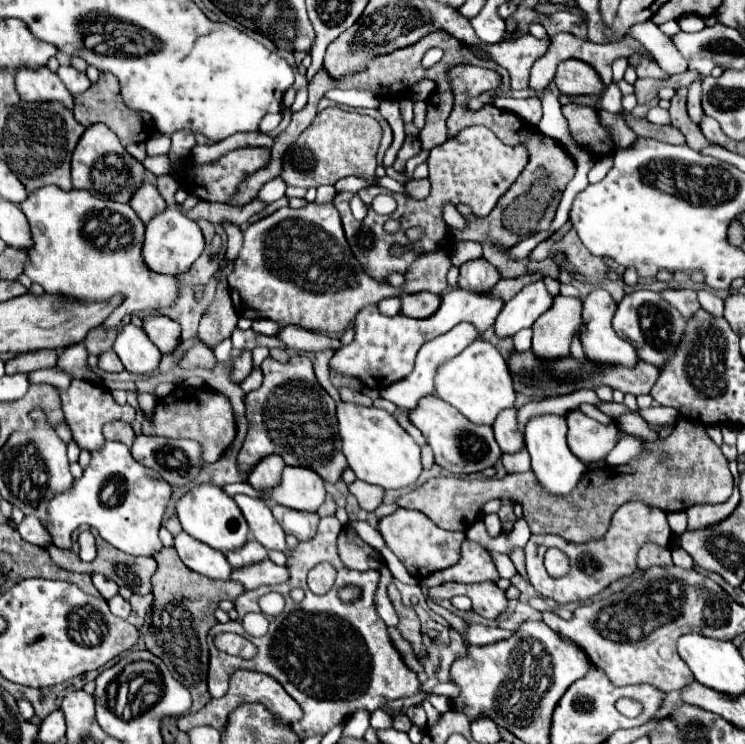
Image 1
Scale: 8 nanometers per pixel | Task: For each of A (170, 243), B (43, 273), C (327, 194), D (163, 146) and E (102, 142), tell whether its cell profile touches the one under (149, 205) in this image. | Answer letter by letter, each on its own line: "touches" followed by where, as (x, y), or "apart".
A: touches (155, 215)
B: touches (136, 214)
C: apart
D: apart
E: touches (135, 191)

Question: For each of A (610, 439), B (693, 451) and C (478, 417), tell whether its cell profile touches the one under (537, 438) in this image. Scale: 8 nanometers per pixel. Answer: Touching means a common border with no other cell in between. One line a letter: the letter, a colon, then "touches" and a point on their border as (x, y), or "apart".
A: touches (568, 444)
B: touches (551, 493)
C: apart

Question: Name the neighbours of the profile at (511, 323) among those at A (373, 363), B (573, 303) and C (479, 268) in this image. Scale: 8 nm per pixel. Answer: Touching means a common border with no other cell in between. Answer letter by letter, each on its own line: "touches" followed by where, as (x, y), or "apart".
A: touches (497, 315)
B: touches (542, 312)
C: apart

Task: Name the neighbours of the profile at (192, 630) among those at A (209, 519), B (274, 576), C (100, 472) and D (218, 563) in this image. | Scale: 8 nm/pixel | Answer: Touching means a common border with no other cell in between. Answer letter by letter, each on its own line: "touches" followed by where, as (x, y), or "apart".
A: apart
B: touches (239, 582)
C: touches (157, 551)
D: touches (197, 571)

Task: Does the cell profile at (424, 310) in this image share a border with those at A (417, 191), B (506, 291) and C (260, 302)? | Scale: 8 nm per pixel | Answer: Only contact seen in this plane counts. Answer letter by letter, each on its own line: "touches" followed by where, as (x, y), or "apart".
A: apart
B: apart
C: touches (420, 291)

